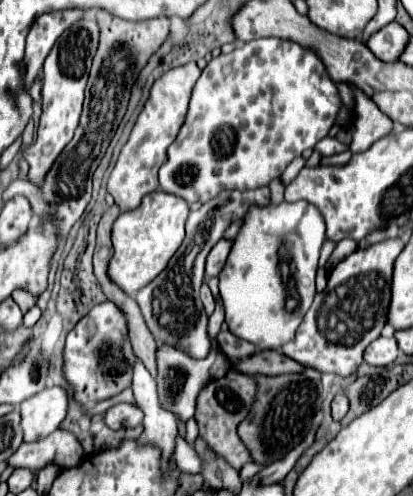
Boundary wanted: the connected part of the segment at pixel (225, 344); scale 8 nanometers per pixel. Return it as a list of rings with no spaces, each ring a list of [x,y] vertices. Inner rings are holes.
[[[221,331],[219,333],[219,349],[227,355],[229,361],[237,361],[237,359],[245,359],[249,355],[255,353],[253,343],[247,343],[239,337],[235,337],[231,331]]]

